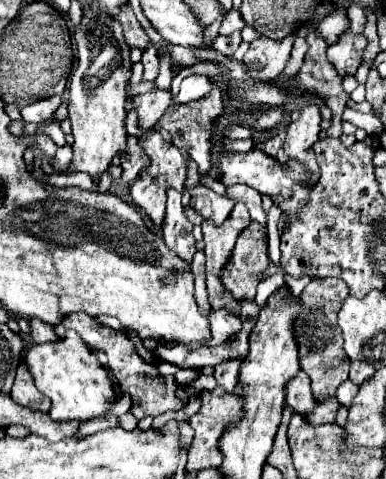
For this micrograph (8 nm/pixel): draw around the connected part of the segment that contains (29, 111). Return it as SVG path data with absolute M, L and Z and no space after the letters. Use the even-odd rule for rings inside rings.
M52 97L52 99L40 99L32 105L26 105L22 107L22 119L28 121L28 123L40 123L44 119L50 119L52 113L60 107L62 103L62 97Z

